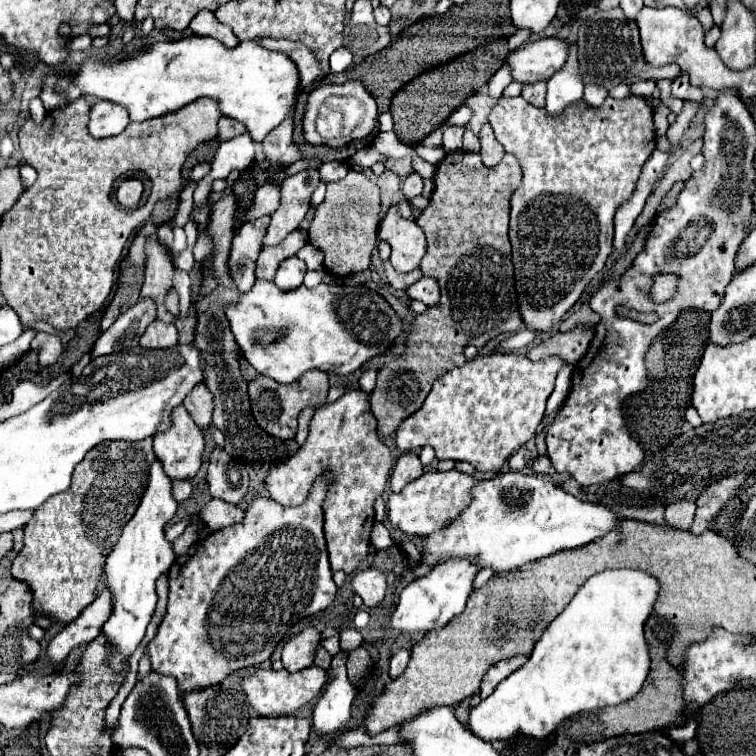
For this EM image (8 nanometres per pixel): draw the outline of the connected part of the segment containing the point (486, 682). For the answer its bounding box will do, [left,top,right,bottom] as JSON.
[481,655,529,699]

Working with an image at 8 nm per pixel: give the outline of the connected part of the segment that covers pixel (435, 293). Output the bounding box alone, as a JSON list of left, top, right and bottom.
[407,279,439,305]

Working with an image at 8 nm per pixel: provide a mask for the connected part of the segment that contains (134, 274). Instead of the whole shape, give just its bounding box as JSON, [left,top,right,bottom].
[101,223,155,331]

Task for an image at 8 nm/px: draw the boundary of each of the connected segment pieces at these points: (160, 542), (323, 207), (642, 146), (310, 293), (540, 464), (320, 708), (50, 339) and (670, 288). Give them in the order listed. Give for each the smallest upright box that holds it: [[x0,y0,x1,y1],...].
[[103,459,177,671],[309,169,379,277],[489,97,655,331],[225,281,403,383],[533,455,569,483],[313,653,357,735],[33,332,64,367],[653,275,675,301]]

